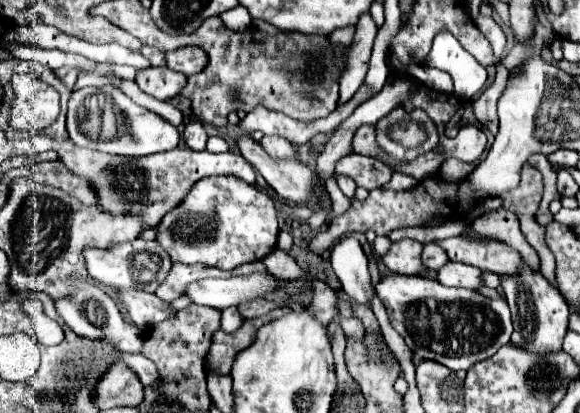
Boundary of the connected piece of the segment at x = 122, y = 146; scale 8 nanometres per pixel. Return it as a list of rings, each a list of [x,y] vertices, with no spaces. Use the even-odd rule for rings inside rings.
[[[108,87],[108,93],[114,99],[116,107],[124,115],[126,131],[124,131],[124,135],[120,135],[120,137],[110,139],[108,143],[104,143],[104,147],[100,147],[102,151],[126,155],[126,157],[142,157],[142,155],[152,155],[152,153],[160,153],[160,151],[170,151],[170,149],[174,149],[178,145],[180,133],[178,133],[178,129],[170,121],[166,121],[164,117],[156,115],[154,111],[148,111],[148,109],[136,105],[128,95],[124,95],[122,91],[118,91],[114,87]]]

